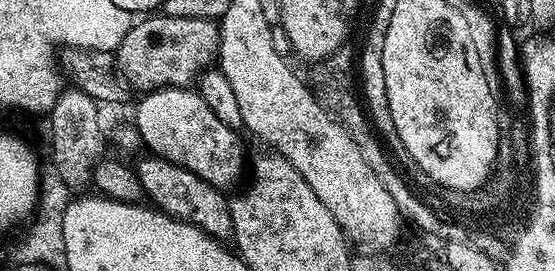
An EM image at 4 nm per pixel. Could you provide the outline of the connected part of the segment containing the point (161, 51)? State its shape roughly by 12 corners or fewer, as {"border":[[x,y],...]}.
{"border":[[136,21],[113,51],[132,91],[190,87],[218,59],[214,21]]}

